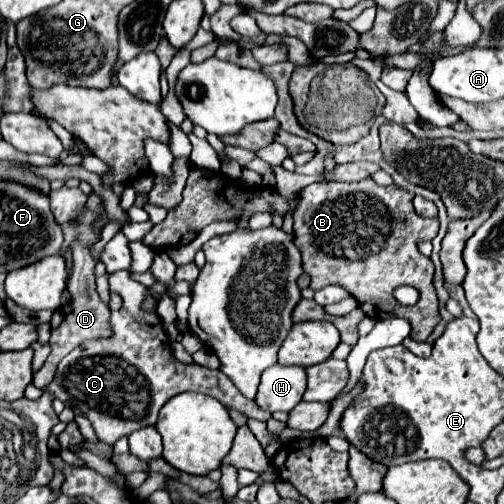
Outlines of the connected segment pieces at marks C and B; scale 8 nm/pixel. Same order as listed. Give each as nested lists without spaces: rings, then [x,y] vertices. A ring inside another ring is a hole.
[[[129,272],[111,274],[109,284],[113,292],[123,296],[123,308],[119,312],[111,312],[113,336],[109,340],[87,340],[71,350],[65,360],[61,360],[55,380],[47,388],[75,414],[85,416],[93,424],[99,442],[113,446],[121,436],[129,436],[139,428],[153,426],[161,406],[181,392],[201,392],[213,396],[223,406],[235,408],[247,418],[263,422],[271,418],[271,412],[261,410],[253,400],[241,396],[241,392],[237,392],[233,382],[223,372],[197,364],[185,366],[171,354],[161,318],[157,312],[145,312],[141,308],[145,296],[153,296],[159,304],[161,294],[153,294],[149,288],[135,282]]]
[[[365,178],[359,182],[325,182],[311,184],[303,190],[301,200],[293,212],[293,232],[295,244],[301,248],[303,272],[309,274],[309,288],[321,290],[325,286],[343,286],[349,294],[359,302],[361,310],[374,320],[384,320],[391,316],[401,316],[411,322],[411,338],[417,342],[425,342],[433,332],[439,316],[439,300],[433,288],[433,264],[427,256],[417,250],[421,240],[433,240],[439,230],[439,220],[425,220],[417,216],[413,210],[413,194],[405,192],[397,186],[379,186],[373,178]],[[401,284],[409,284],[419,290],[419,302],[415,306],[401,306],[393,298],[393,290]]]

